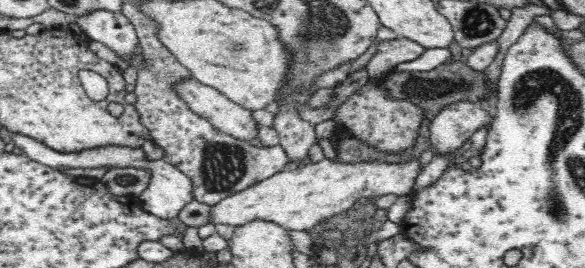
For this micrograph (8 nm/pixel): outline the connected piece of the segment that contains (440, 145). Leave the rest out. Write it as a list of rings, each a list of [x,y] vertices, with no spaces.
[[[464,100],[449,103],[440,108],[431,120],[430,125],[428,125],[428,132],[430,132],[429,141],[435,148],[434,154],[448,152],[450,155],[482,125],[488,124],[490,127],[492,121],[491,117],[488,117],[488,113],[481,110],[478,104],[472,104],[470,101]]]

